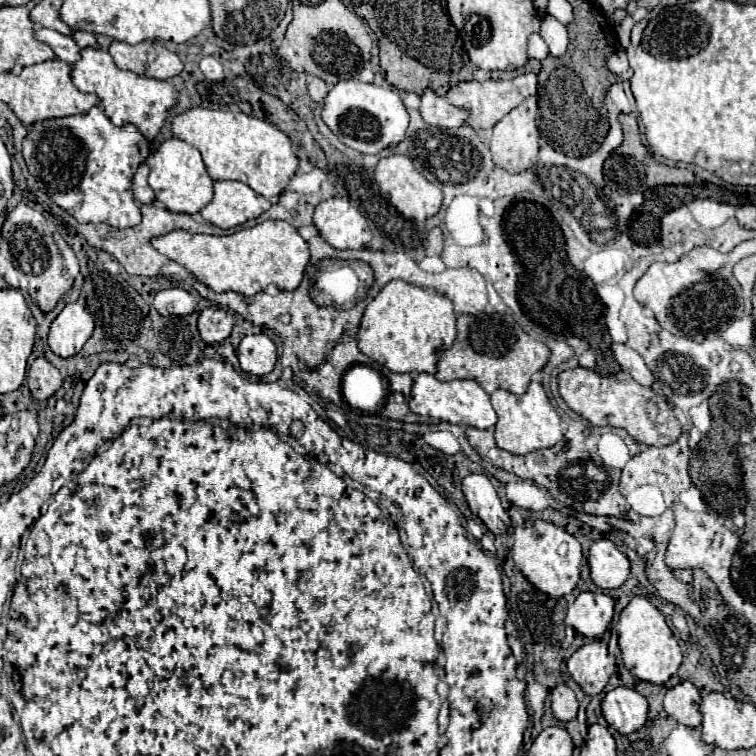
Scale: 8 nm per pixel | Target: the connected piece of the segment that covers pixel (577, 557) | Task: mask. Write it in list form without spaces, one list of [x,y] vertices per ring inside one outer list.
[[[529,521],[515,529],[515,545],[511,549],[511,557],[517,569],[525,575],[525,579],[535,585],[539,591],[559,599],[571,593],[579,581],[581,573],[581,545],[569,535],[563,527],[557,527],[547,521]]]

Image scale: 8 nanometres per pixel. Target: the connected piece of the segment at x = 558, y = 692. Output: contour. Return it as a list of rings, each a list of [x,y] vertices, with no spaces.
[[[559,685],[551,691],[551,709],[559,721],[571,721],[577,715],[577,707],[579,703],[575,699],[575,693],[567,685]]]

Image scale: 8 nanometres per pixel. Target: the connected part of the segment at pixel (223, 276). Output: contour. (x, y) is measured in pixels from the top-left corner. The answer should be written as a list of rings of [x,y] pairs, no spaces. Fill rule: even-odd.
[[[263,221],[255,227],[247,227],[247,229],[239,229],[231,235],[193,235],[189,231],[183,229],[173,229],[161,237],[153,237],[151,241],[153,249],[157,249],[159,253],[163,253],[165,257],[177,261],[179,265],[183,265],[189,273],[195,275],[197,281],[201,281],[203,285],[207,285],[211,291],[215,293],[225,293],[225,291],[235,291],[241,295],[255,295],[263,289],[267,289],[267,285],[277,285],[281,291],[293,291],[299,287],[301,279],[303,279],[303,271],[305,265],[309,263],[309,247],[307,241],[295,231],[295,227],[291,227],[285,221]]]

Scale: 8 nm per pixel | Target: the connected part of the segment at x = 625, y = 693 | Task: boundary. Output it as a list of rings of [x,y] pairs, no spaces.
[[[617,687],[605,693],[601,701],[601,713],[609,727],[621,735],[629,735],[641,729],[647,721],[647,699],[629,687]]]

